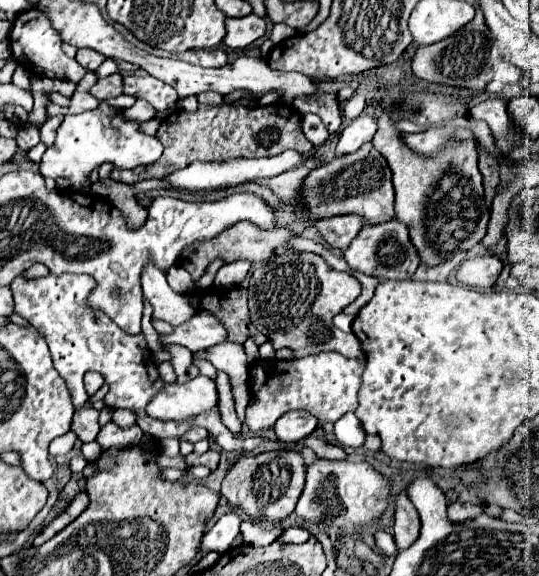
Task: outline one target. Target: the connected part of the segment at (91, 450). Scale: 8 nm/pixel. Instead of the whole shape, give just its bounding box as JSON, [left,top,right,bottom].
[81,442,102,461]

